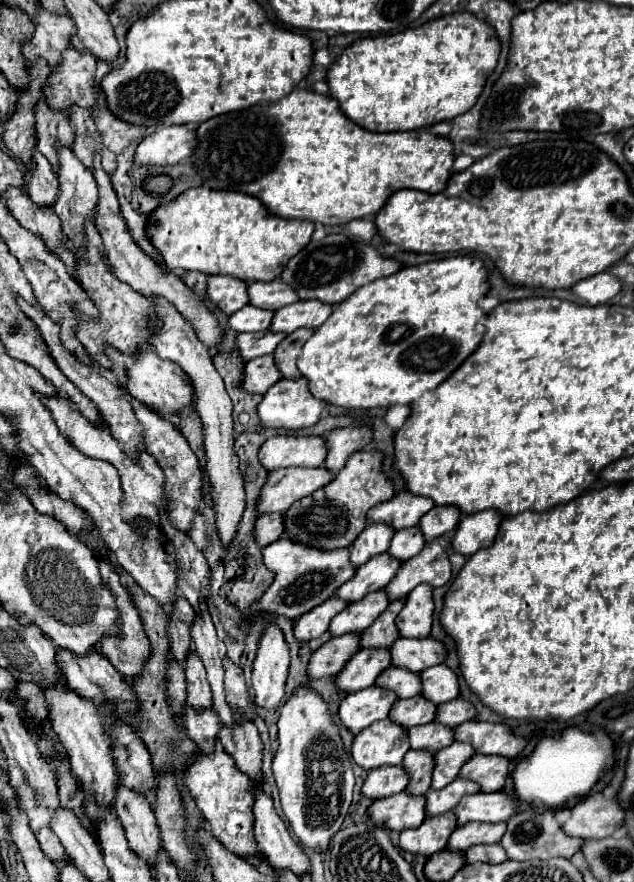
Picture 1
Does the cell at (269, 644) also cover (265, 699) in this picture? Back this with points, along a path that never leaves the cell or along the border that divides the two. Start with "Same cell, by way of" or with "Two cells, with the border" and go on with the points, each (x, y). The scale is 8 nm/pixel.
Same cell, by way of (266, 673)

